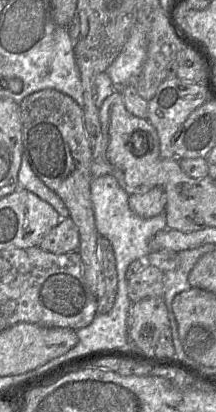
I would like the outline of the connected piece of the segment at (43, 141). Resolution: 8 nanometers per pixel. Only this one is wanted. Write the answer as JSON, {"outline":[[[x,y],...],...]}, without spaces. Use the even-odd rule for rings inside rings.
{"outline":[[[43,89],[25,97],[19,103],[22,126],[22,158],[26,158],[37,177],[63,201],[79,231],[77,249],[82,261],[84,279],[96,296],[102,298],[105,290],[101,256],[95,226],[94,210],[90,198],[93,178],[93,154],[84,124],[84,112],[70,96],[54,89]]]}

